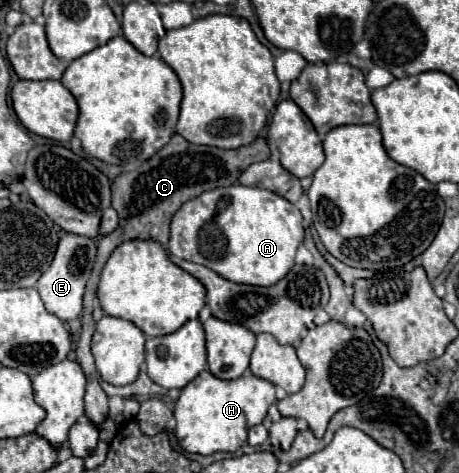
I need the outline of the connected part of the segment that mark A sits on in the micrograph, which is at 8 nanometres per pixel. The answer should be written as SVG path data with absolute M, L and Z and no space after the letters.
M240 184L217 187L189 199L173 215L167 247L171 255L211 267L233 283L269 287L295 265L295 251L303 241L301 221L299 209L273 191Z

